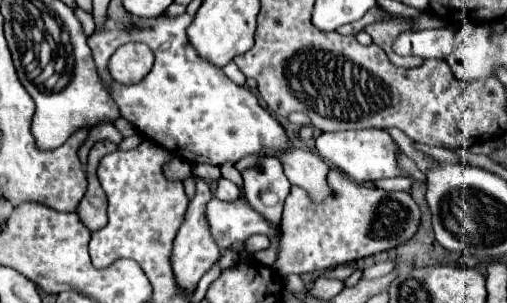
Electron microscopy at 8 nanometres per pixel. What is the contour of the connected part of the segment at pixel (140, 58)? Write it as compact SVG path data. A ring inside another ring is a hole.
M127 43L117 49L111 73L119 83L137 83L153 67L153 51L145 43Z

